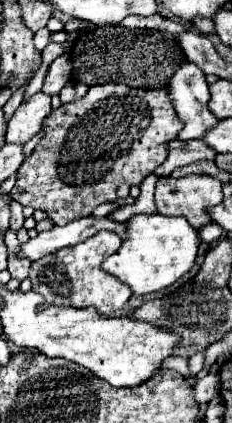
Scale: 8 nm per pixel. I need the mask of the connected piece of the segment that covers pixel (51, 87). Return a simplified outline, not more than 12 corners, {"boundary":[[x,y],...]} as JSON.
{"boundary":[[58,56],[44,80],[42,92],[58,94],[70,78],[70,56]]}

